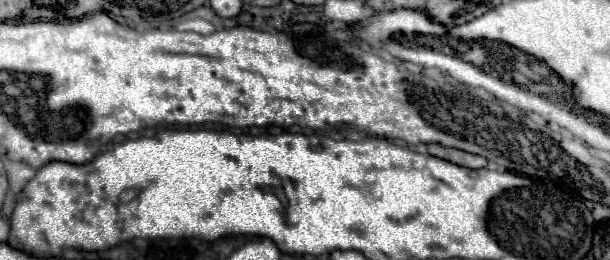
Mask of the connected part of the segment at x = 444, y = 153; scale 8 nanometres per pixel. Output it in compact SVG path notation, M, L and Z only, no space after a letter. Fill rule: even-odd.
M430 143L428 153L434 155L434 157L440 157L440 159L446 159L450 163L468 167L468 169L482 169L488 163L480 155L472 155L472 153L466 153L466 151L460 151L460 149L452 149L452 147L440 147L438 143Z

